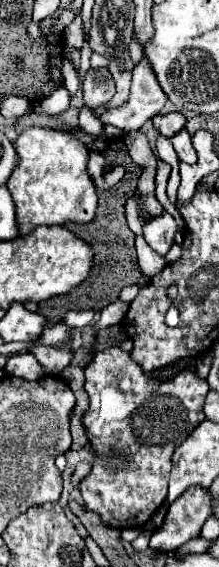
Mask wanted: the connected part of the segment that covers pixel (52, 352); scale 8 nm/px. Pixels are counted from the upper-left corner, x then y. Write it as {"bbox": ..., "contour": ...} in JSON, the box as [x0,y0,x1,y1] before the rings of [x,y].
{"bbox":[31,344,73,375],"contour":[[[69,344],[63,347],[35,347],[31,353],[47,375],[59,375],[73,359],[73,347]]]}

